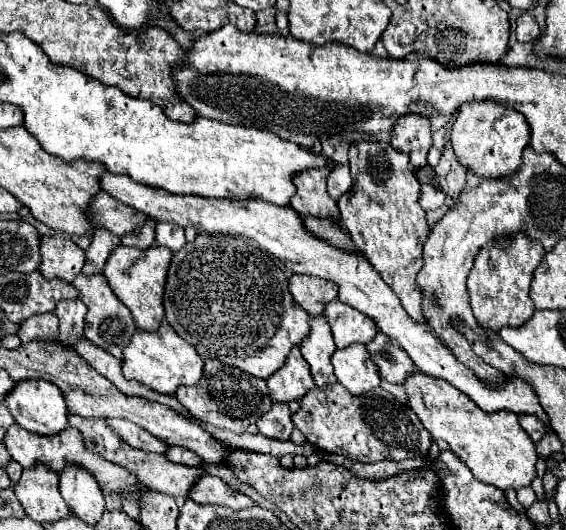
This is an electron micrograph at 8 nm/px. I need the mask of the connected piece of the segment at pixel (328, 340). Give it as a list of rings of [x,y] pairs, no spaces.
[[[324,315],[312,317],[310,319],[310,333],[300,343],[300,351],[302,351],[304,359],[310,363],[316,387],[326,387],[326,385],[336,383],[332,363],[330,363],[334,349],[336,349],[336,345],[334,345],[334,337],[332,337],[332,329],[328,325],[328,319]]]

